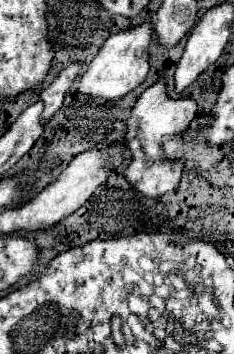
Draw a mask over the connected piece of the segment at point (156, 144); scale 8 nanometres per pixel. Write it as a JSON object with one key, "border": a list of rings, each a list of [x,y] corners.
{"border":[[[160,78],[154,86],[146,88],[136,106],[132,108],[132,114],[126,122],[126,148],[132,154],[130,166],[124,170],[126,180],[144,196],[162,196],[164,192],[170,192],[178,186],[180,174],[182,174],[182,162],[178,160],[164,160],[162,146],[164,142],[172,138],[180,138],[190,122],[196,118],[196,102],[194,98],[170,98],[166,78]]]}

